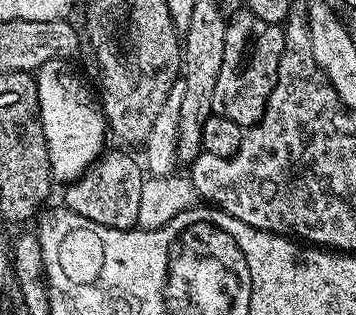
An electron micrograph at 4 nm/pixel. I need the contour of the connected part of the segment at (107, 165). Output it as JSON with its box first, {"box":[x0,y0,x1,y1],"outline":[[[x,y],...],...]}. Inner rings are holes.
{"box":[65,152,144,229],"outline":[[[103,152],[102,156],[78,178],[65,186],[65,208],[84,215],[97,225],[113,229],[132,229],[138,225],[140,215],[140,191],[144,180],[144,169],[126,153]]]}

